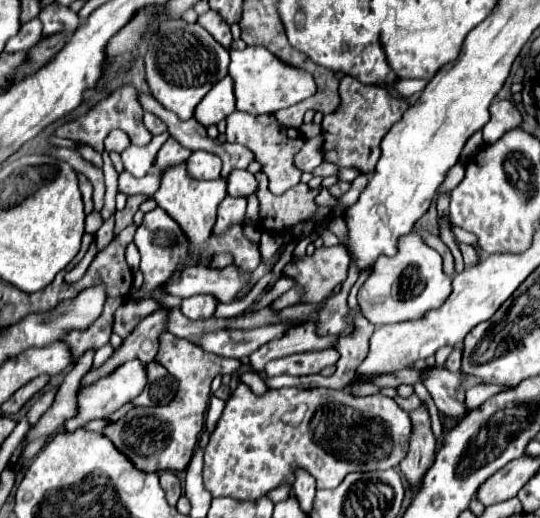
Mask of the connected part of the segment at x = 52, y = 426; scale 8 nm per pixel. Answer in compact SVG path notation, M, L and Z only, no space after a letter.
M88 351L86 355L82 355L82 361L78 361L78 365L74 365L72 371L68 371L68 375L64 377L64 383L58 389L58 395L56 395L52 407L42 415L38 425L32 427L30 441L56 433L70 417L74 417L78 413L76 391L78 391L78 383L82 379L82 375L86 375L92 367L92 357L94 357L94 351Z

